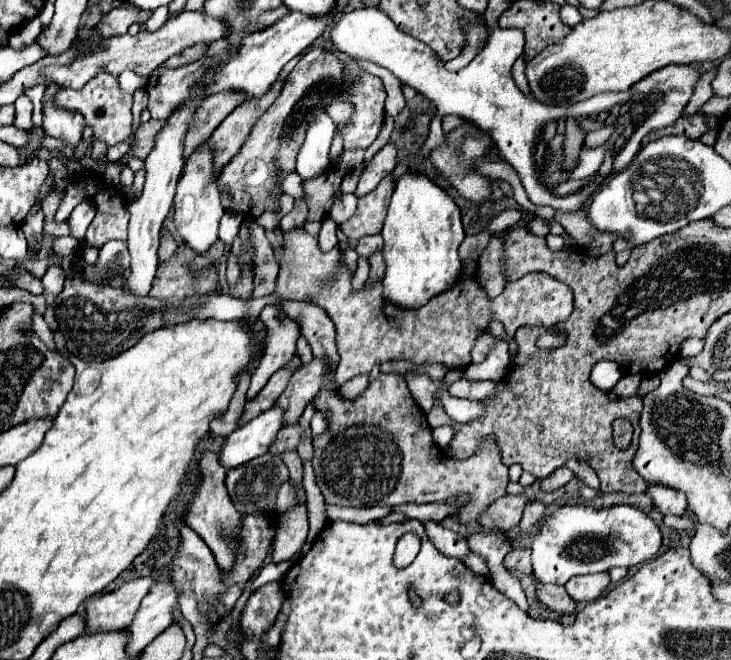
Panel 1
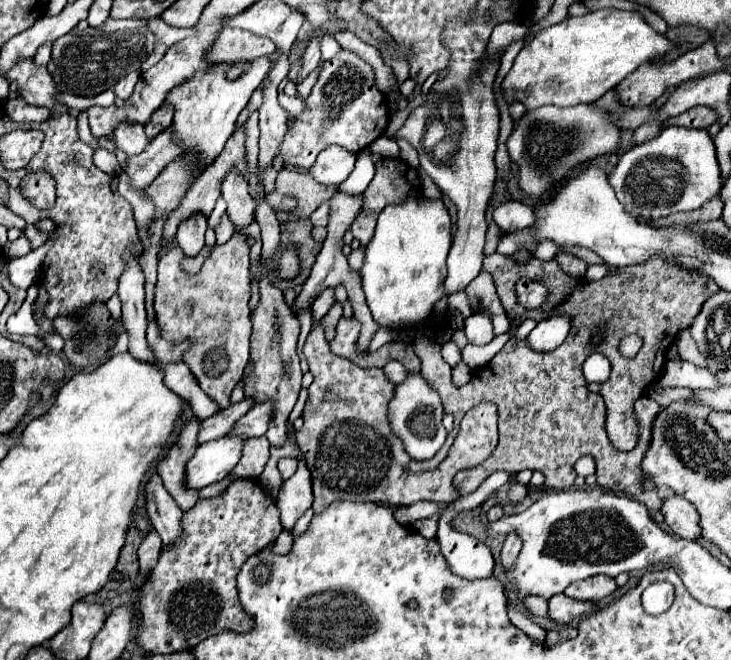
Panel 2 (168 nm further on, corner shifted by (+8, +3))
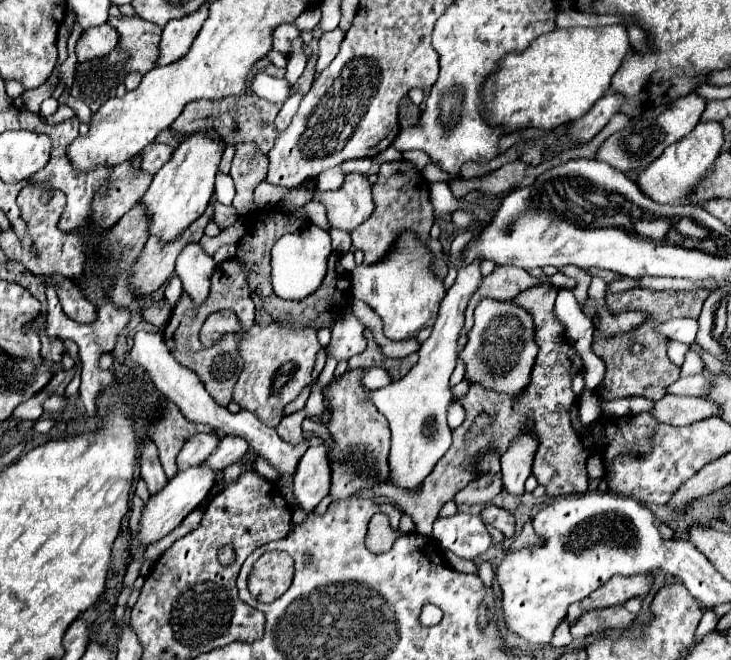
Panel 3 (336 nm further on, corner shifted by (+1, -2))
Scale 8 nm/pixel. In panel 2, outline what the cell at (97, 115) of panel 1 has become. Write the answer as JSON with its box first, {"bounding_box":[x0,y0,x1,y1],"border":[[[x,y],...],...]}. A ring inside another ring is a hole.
{"bounding_box":[114,123,150,155],"border":[[[118,123],[114,129],[114,143],[126,155],[138,155],[150,143],[138,123]]]}

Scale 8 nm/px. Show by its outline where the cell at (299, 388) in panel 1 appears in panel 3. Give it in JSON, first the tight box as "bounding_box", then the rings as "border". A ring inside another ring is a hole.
{"bounding_box":[205,436,247,470],"border":[[[225,436],[219,440],[213,454],[205,460],[211,470],[225,470],[225,466],[237,462],[247,452],[247,442],[237,436]]]}

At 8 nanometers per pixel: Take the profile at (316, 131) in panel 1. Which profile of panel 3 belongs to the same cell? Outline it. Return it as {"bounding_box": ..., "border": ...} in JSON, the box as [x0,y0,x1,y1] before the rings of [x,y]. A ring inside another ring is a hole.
{"bounding_box":[249,72,289,102],"border":[[[261,72],[251,78],[249,92],[269,102],[283,102],[289,96],[289,82],[285,78],[273,78]]]}

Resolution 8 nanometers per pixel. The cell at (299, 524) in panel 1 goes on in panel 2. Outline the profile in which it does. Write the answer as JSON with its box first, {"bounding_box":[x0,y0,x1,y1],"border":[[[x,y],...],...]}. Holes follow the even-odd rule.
{"bounding_box":[276,459,312,531],"border":[[[302,459],[298,463],[298,471],[284,481],[276,497],[276,505],[280,509],[280,521],[284,531],[292,531],[294,523],[312,507],[310,471]]]}

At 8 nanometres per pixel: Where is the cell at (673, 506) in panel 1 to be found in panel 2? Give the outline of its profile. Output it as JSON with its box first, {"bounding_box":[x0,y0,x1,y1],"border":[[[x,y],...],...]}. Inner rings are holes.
{"bounding_box":[662,495,700,539],"border":[[[670,495],[664,499],[662,509],[666,517],[666,525],[682,539],[696,539],[700,537],[700,525],[698,525],[698,513],[694,505],[682,497]]]}

